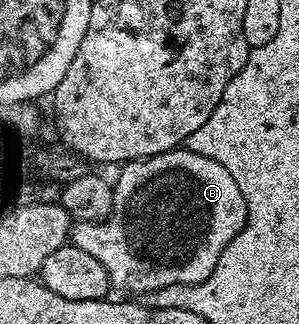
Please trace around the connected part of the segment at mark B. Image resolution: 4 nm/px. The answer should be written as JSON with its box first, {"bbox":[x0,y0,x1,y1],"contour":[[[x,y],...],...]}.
{"bbox":[70,149,248,293],"contour":[[[187,149],[132,159],[117,171],[112,183],[112,212],[98,223],[77,222],[70,232],[71,246],[90,253],[106,269],[109,284],[124,291],[147,293],[166,289],[166,285],[183,287],[206,281],[214,273],[222,249],[234,241],[248,219],[242,189],[230,172],[218,161]]]}

